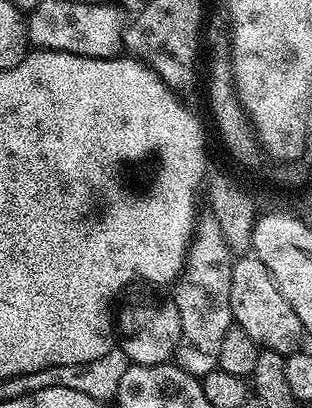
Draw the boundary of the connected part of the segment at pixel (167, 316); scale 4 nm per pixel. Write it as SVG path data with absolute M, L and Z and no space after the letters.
M152 284L137 285L135 290L136 295L121 304L120 314L118 310L118 317L114 322L118 331L118 348L126 355L129 363L137 366L171 363L176 345L180 342L180 313L175 297L163 298L156 294L157 287Z

